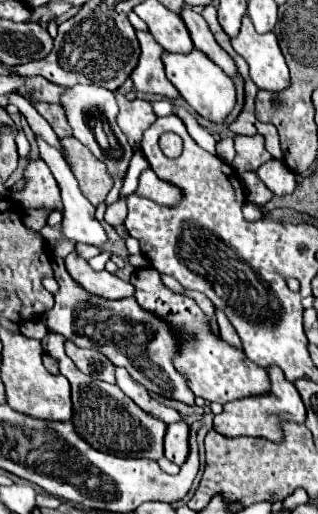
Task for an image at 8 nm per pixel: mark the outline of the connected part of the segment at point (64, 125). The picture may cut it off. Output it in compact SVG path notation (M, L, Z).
M38 101L38 103L34 103L34 107L38 109L40 115L44 115L44 119L50 123L50 127L54 129L54 133L56 133L58 137L68 137L68 135L72 135L72 133L70 133L72 129L70 129L70 125L68 125L68 121L66 121L64 111L60 109L60 105Z

